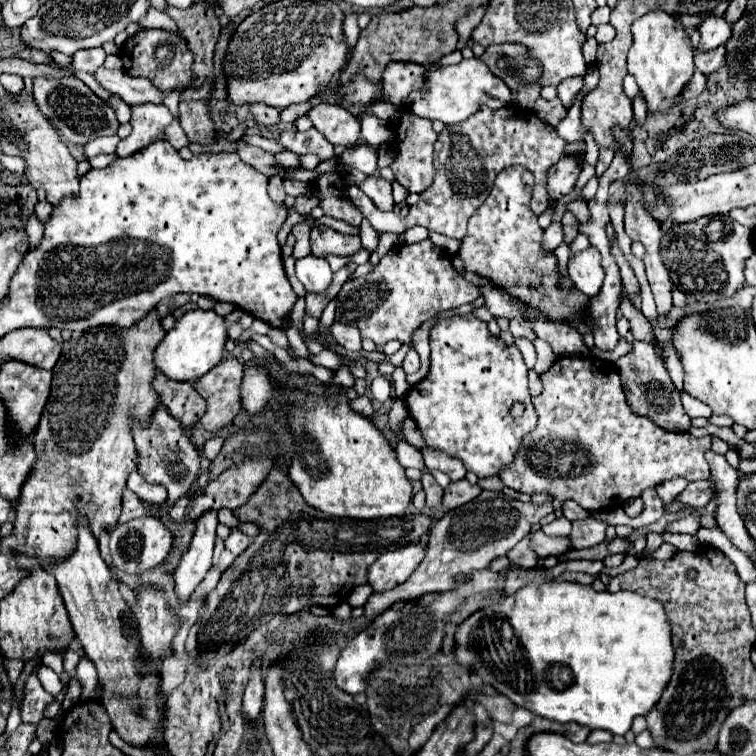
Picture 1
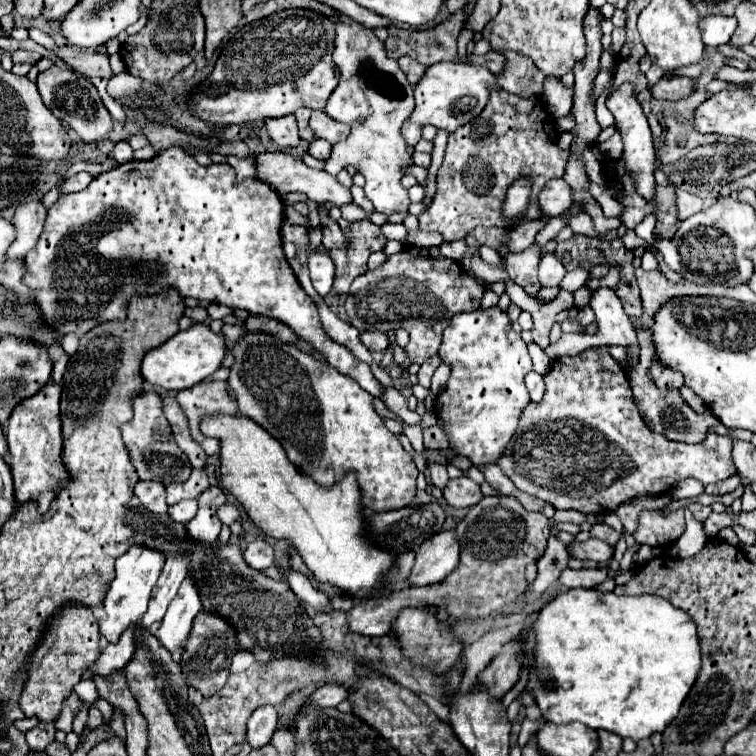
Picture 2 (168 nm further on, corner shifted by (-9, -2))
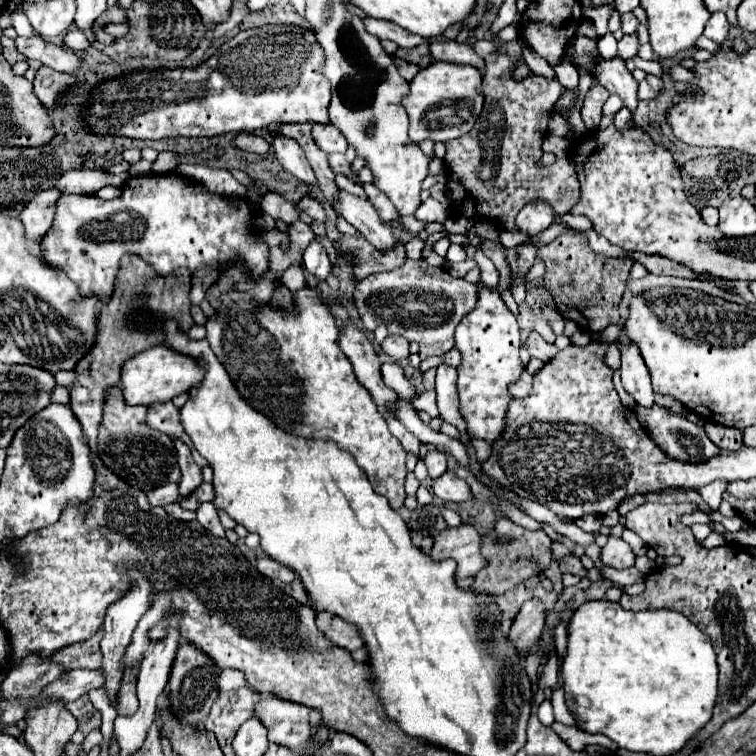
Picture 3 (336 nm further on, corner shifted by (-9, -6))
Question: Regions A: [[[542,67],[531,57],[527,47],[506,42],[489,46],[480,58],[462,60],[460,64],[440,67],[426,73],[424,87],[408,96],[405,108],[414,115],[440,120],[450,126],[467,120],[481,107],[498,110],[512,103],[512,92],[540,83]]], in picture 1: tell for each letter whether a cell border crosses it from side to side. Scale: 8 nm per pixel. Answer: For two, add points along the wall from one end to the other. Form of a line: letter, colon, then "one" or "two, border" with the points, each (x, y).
A: two, border (480, 58), (486, 67), (512, 91)

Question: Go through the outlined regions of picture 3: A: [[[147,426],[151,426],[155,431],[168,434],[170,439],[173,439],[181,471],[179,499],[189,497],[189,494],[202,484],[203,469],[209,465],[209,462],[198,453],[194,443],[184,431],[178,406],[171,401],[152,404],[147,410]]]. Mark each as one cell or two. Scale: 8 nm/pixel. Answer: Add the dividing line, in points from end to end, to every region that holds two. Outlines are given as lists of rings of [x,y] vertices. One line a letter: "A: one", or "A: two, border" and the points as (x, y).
A: two, border (173, 439), (181, 439), (190, 450), (192, 459), (203, 468)

